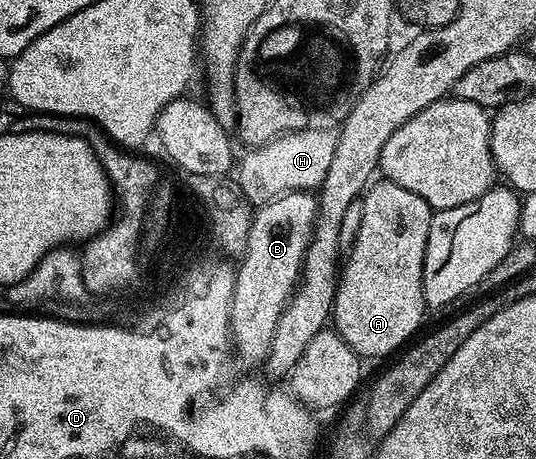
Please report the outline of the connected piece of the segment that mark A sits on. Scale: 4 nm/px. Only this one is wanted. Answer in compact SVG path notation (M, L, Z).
M381 181L363 195L358 234L341 267L331 315L334 330L365 359L399 351L426 313L421 274L433 209L405 187Z

